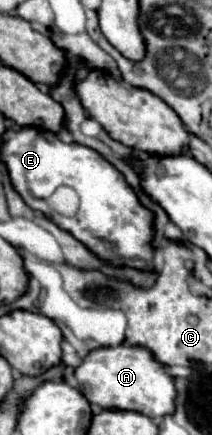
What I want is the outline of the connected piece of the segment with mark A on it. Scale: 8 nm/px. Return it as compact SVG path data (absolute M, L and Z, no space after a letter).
M116 345L94 349L80 367L76 367L76 379L82 395L96 409L110 411L136 411L146 417L166 417L176 411L176 387L174 377L166 373L166 367L154 357L154 353L140 345Z

